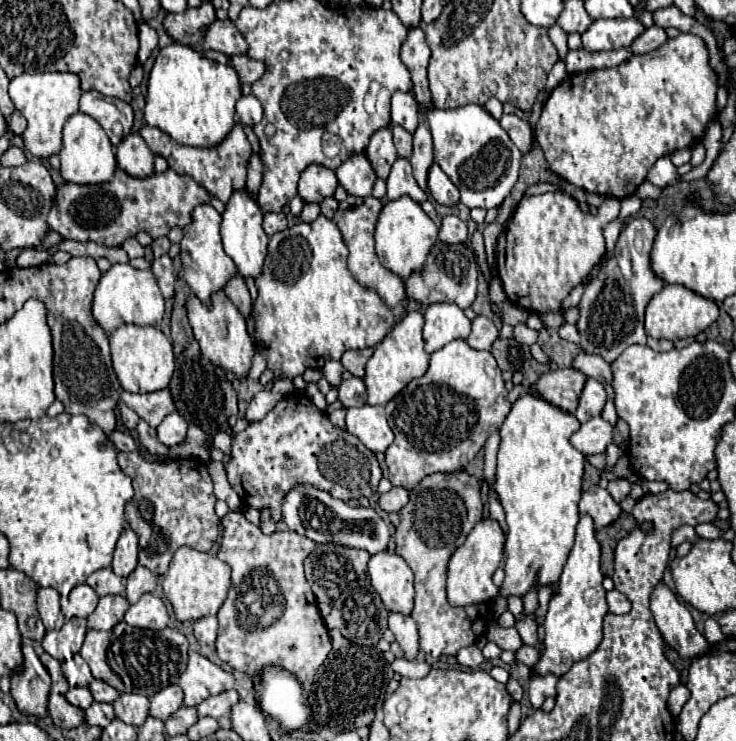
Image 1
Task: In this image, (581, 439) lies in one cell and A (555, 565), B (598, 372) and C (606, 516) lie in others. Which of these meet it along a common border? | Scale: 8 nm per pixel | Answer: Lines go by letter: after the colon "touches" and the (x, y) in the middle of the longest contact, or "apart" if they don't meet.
A: touches (572, 444)
B: apart
C: apart

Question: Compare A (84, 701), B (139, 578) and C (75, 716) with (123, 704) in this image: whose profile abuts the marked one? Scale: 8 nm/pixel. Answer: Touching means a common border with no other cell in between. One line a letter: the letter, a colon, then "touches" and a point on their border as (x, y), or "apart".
A: apart
B: apart
C: apart

